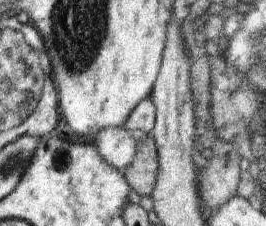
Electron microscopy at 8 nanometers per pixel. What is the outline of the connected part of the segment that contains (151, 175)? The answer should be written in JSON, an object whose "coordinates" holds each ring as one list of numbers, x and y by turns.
{"coordinates":[[151,133,136,142,133,160,123,171,127,184,139,196,152,193,157,178,158,152]]}

